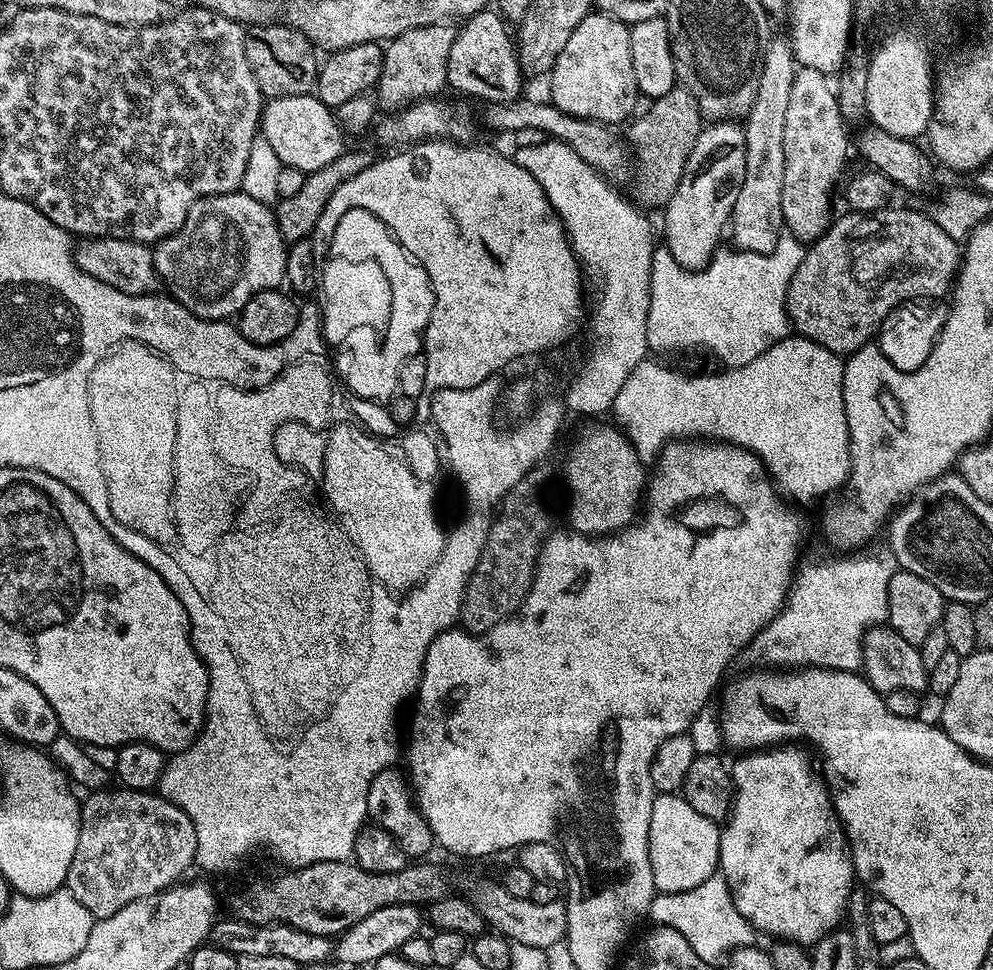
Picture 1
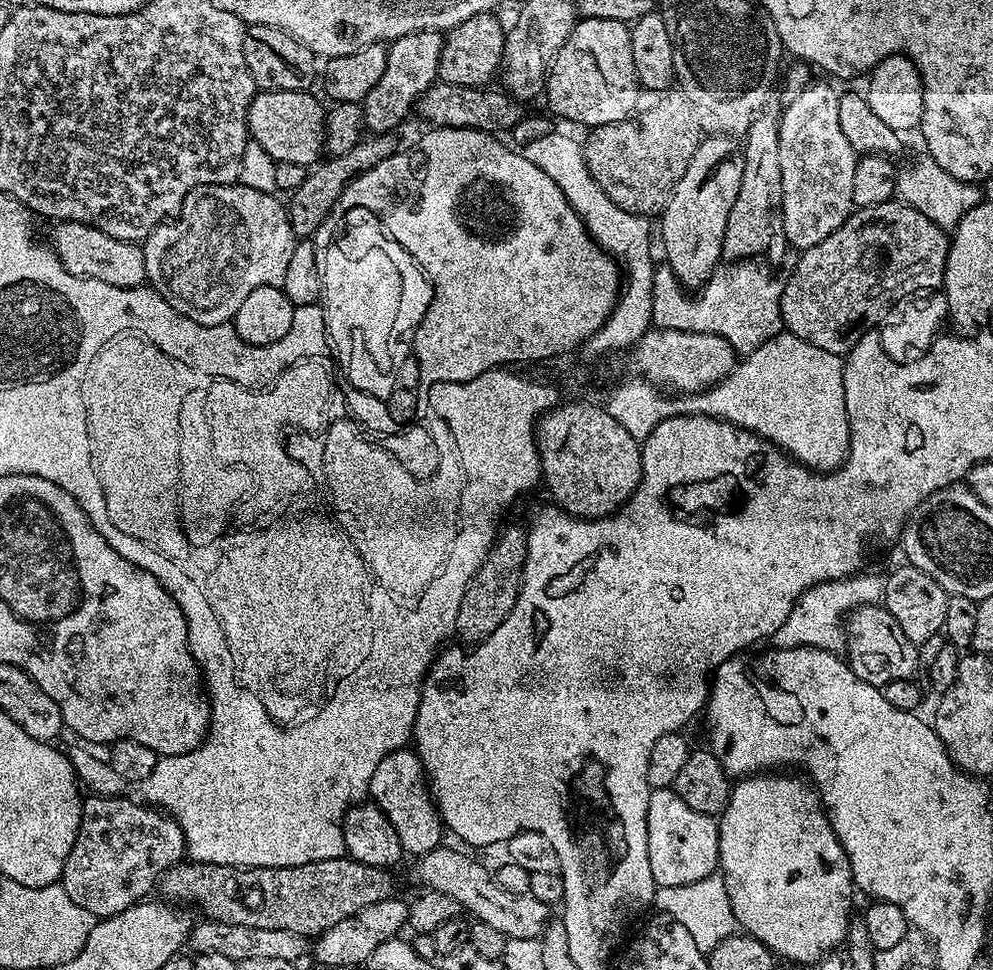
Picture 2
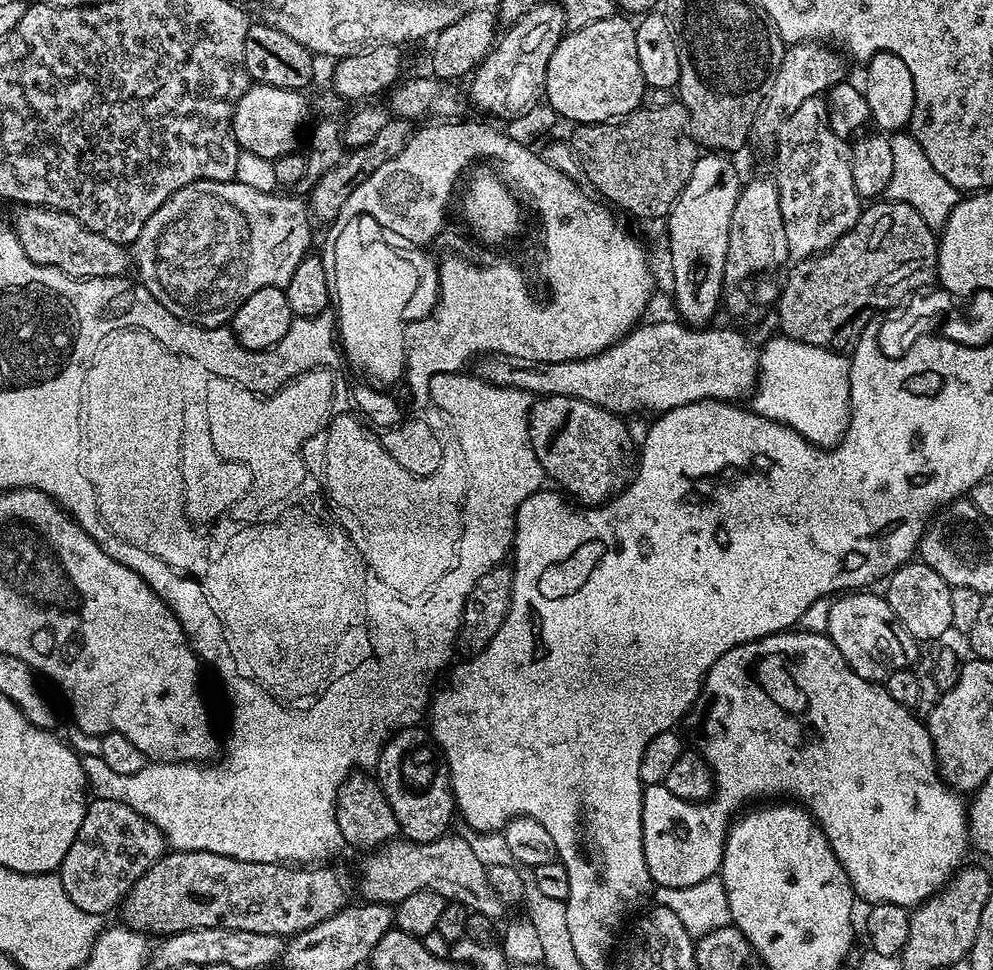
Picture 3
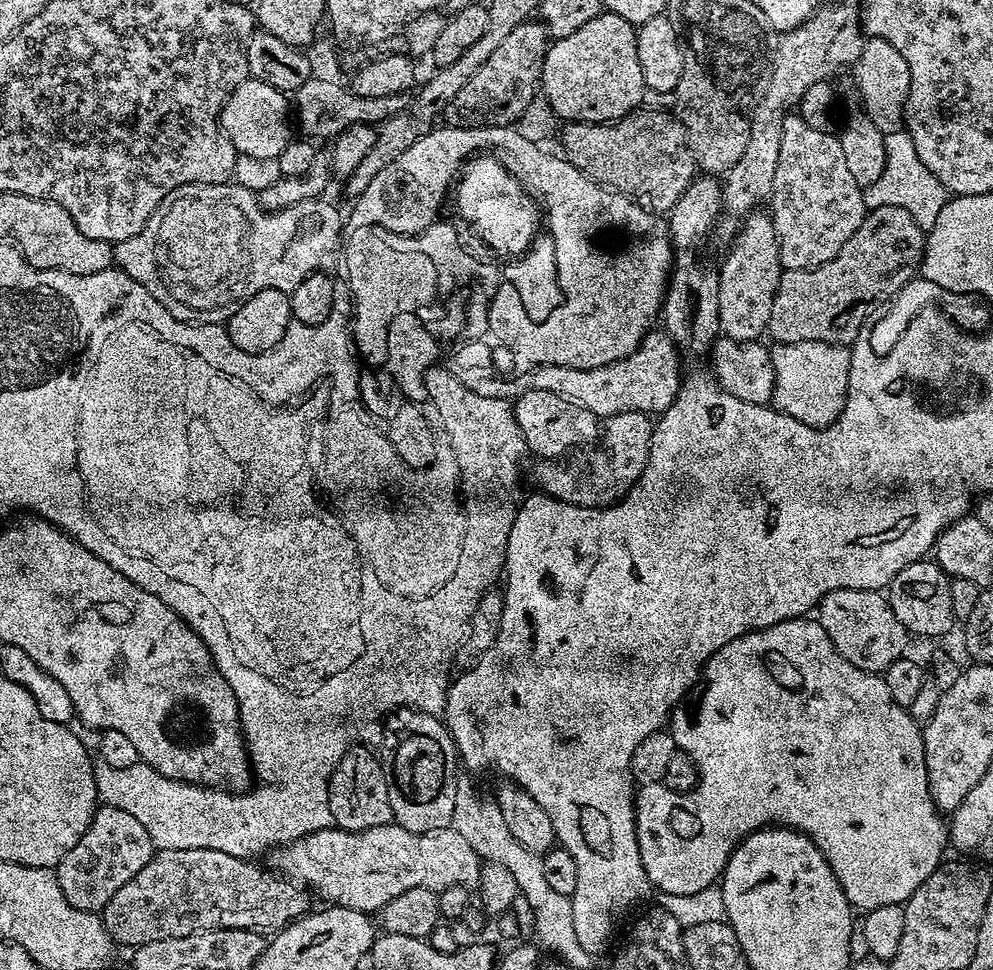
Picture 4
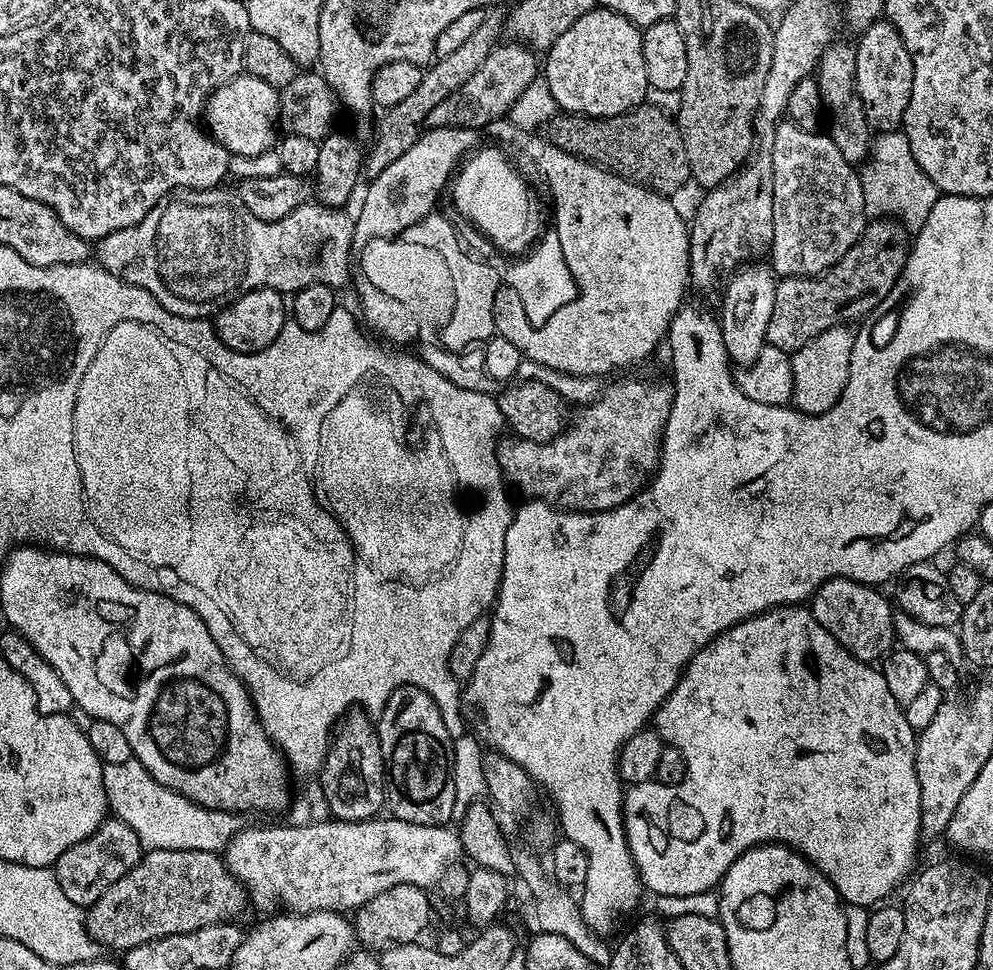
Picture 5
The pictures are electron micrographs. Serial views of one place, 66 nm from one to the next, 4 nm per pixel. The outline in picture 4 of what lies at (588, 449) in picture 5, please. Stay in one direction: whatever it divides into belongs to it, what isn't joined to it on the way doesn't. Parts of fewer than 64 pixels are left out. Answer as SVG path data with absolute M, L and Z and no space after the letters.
M617 412L614 416L609 416L603 421L602 424L602 435L599 437L598 445L604 452L600 452L596 457L593 458L589 464L560 464L564 462L557 462L556 460L545 460L543 458L535 461L536 465L532 468L532 476L536 479L536 484L541 493L545 496L552 496L555 500L561 500L567 504L573 504L574 506L582 506L583 508L607 508L609 504L614 504L622 497L627 496L630 489L638 482L638 478L643 474L644 467L648 461L648 455L650 454L650 442L652 441L652 429L654 427L653 421L650 419L649 413L647 412Z

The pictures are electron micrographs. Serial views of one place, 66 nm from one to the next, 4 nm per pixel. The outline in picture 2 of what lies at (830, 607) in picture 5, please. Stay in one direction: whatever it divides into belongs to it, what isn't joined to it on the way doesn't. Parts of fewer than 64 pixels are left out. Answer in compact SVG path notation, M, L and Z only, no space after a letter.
M879 603L861 604L859 608L852 609L846 617L843 630L846 637L847 664L862 682L870 682L875 688L883 689L884 685L890 682L910 680L917 675L915 673L917 645L910 643L906 634L902 634L902 626L898 626L898 622L894 622L894 614L890 614L888 609Z

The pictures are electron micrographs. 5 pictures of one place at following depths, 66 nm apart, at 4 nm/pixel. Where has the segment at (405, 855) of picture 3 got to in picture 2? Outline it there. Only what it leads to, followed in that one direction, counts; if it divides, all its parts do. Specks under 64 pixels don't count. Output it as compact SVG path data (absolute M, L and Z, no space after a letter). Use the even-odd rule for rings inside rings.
M441 846L415 861L416 876L424 883L425 889L450 894L460 903L469 917L481 924L494 926L498 934L508 938L539 938L550 923L549 905L543 904L531 895L510 894L502 890L491 871L487 872L478 861L456 848ZM469 912L469 913L468 913ZM472 915L472 916L471 916Z

